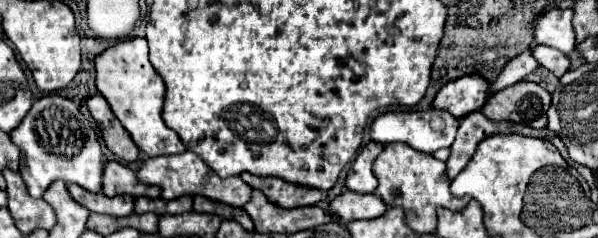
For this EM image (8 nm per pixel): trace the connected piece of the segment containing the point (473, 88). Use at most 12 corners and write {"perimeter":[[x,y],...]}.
{"perimeter":[[476,75],[444,85],[432,105],[456,119],[486,103],[488,81]]}

